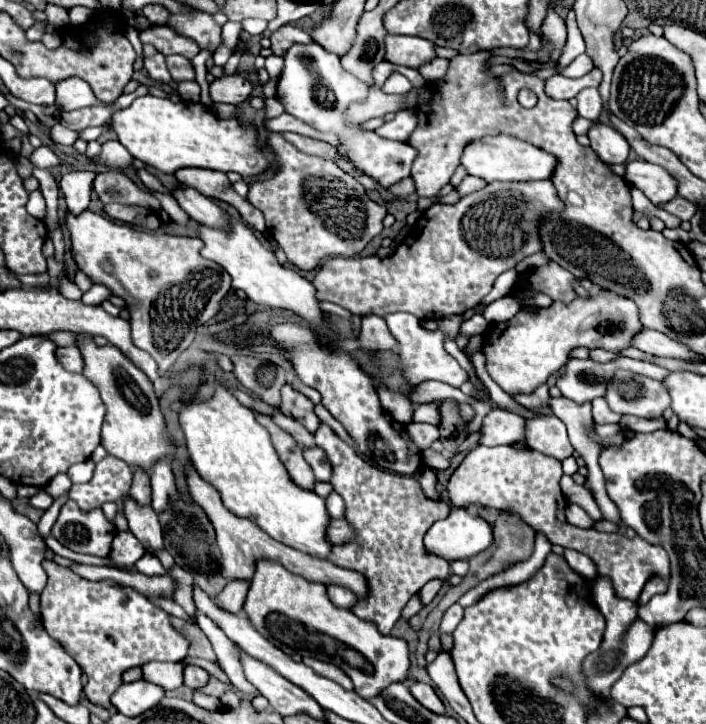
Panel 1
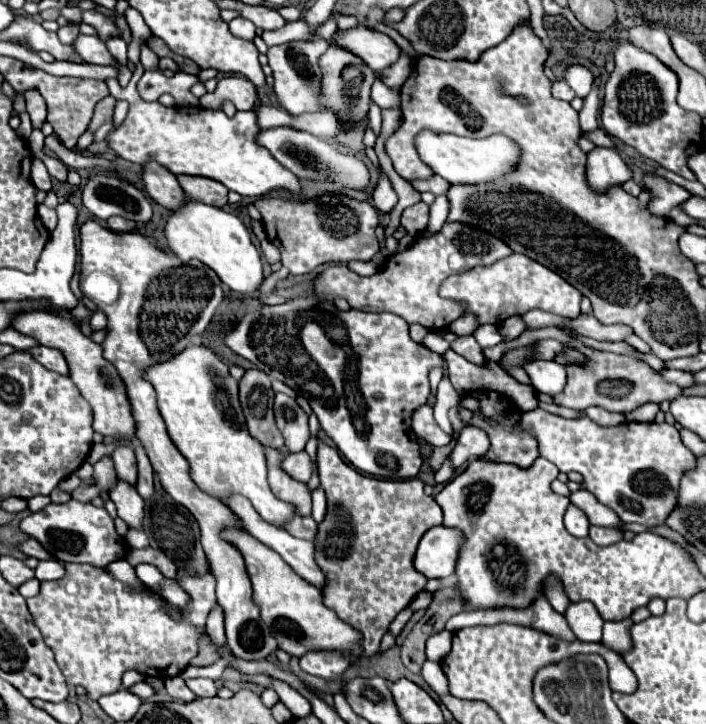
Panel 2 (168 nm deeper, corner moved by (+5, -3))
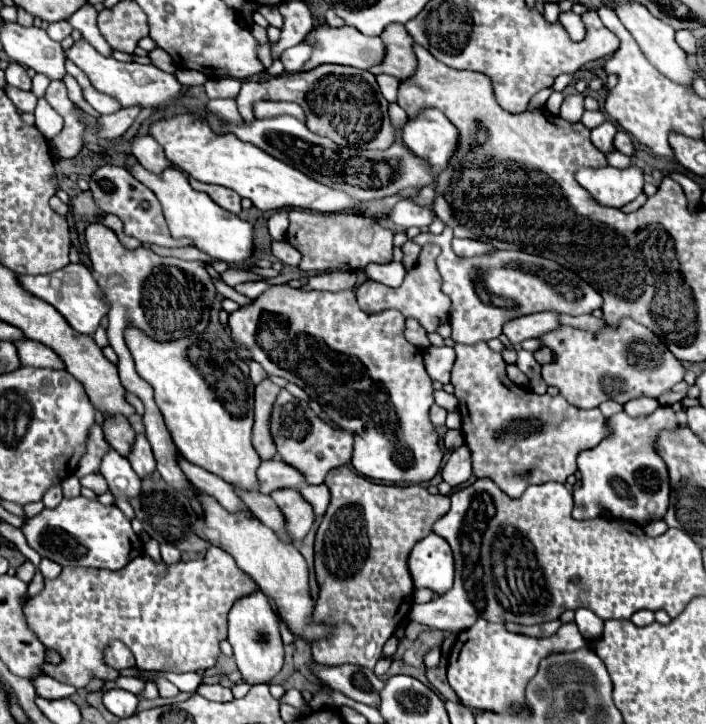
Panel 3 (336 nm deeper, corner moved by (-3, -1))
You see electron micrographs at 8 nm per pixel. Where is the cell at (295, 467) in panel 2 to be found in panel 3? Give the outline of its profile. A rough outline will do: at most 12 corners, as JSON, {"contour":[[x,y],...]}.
{"contour":[[281,460],[257,468],[261,494],[305,486],[303,476]]}

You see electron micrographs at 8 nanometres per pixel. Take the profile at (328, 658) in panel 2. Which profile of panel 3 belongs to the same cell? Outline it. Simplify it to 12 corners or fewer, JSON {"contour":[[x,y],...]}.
{"contour":[[325,478],[317,664],[371,668],[413,606],[407,552],[451,508]]}

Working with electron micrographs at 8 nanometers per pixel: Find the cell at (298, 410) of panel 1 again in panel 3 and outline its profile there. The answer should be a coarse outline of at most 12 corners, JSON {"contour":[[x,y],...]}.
{"contour":[[281,390],[269,430],[281,460],[323,484],[353,434]]}

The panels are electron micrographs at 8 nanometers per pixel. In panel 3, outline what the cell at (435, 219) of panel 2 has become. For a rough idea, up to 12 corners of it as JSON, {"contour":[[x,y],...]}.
{"contour":[[437,242],[453,342],[499,338],[505,322],[591,314],[603,298],[573,270],[527,252],[459,258]]}

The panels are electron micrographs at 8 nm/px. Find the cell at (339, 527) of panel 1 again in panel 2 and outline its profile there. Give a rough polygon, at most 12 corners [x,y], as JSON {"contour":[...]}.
{"contour":[[295,516],[285,530],[301,540],[315,540],[319,524]]}

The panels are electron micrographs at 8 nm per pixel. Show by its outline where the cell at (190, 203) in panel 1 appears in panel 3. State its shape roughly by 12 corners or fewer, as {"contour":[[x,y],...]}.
{"contour":[[149,134],[135,138],[131,152],[149,172],[171,166]]}

